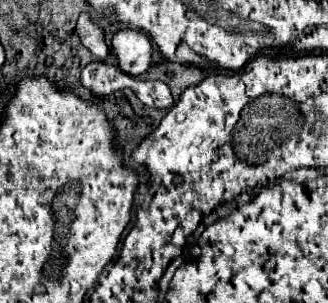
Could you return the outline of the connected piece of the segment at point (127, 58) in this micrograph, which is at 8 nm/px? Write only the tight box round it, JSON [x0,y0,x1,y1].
[111,28,155,76]

